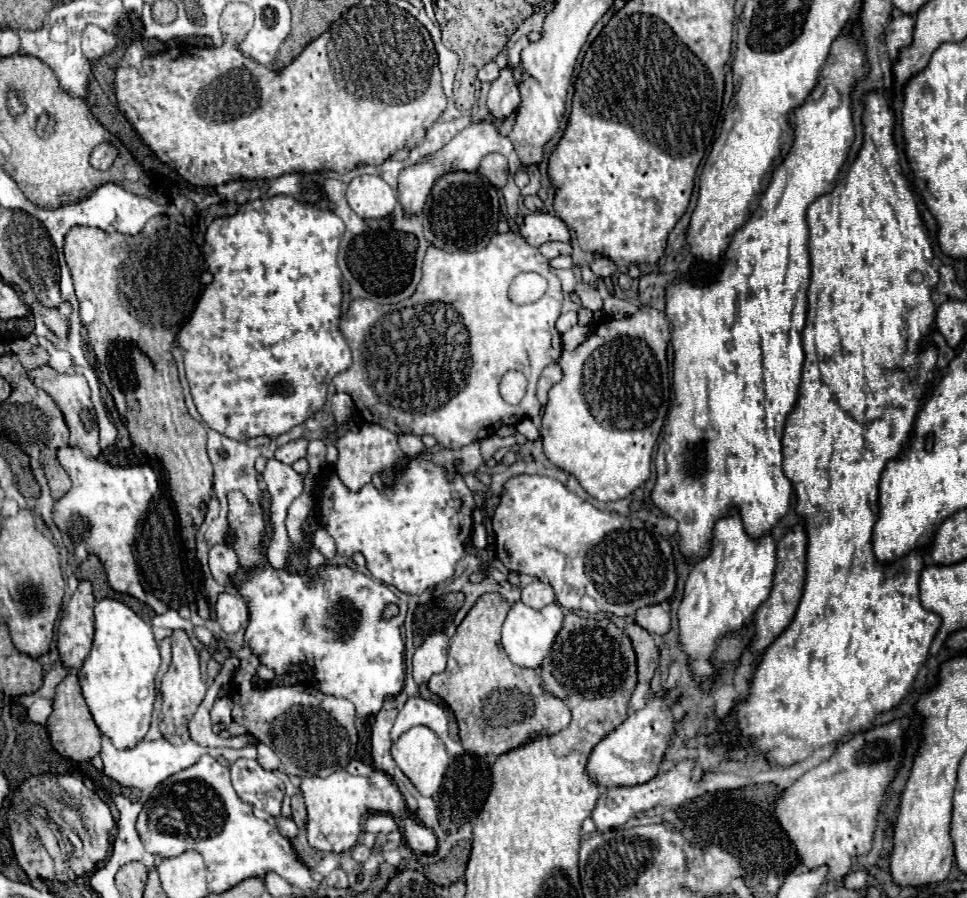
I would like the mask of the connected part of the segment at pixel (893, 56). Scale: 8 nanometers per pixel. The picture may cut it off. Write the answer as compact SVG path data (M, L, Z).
M897 16L891 20L891 24L887 26L885 32L885 46L887 46L887 54L889 60L895 64L899 58L899 52L903 48L907 48L911 44L911 36L913 36L913 16Z

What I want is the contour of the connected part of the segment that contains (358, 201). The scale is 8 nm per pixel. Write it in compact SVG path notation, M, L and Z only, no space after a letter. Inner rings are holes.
M359 176L347 188L347 202L361 218L385 218L395 210L397 196L381 176Z

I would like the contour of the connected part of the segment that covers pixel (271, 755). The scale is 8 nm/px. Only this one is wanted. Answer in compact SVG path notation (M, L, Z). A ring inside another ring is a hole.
M257 744L257 750L259 750L259 756L257 756L257 762L265 768L265 770L277 770L279 768L279 758L277 758L277 754L269 748L269 746L265 746L265 744Z

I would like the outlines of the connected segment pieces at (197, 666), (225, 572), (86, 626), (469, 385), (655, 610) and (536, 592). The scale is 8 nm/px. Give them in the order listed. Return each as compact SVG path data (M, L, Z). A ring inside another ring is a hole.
M175 630L171 634L171 646L173 646L173 662L171 662L169 670L165 672L163 682L161 682L163 706L161 706L161 714L159 714L159 730L169 742L181 744L189 738L187 724L193 718L193 714L197 712L201 700L205 698L207 684L205 684L203 674L201 674L201 658L199 658L197 650L193 648L185 630Z
M217 544L209 552L209 568L211 568L213 578L219 584L231 584L229 578L237 572L235 552L229 546L225 546L225 544Z
M81 580L71 596L63 620L59 624L57 648L63 664L71 670L79 670L93 644L93 608L95 596L89 580Z
M509 228L503 234L493 234L483 250L446 252L431 244L421 272L423 278L415 294L395 306L375 306L367 298L351 302L349 312L341 318L341 332L351 348L353 364L333 378L335 390L349 394L367 422L381 424L395 434L429 434L449 450L483 440L501 426L513 426L523 418L539 416L541 404L535 398L537 378L545 366L561 356L561 336L555 330L555 320L561 314L563 292L559 278L549 270L547 258L535 246L529 246L519 232ZM525 270L545 276L549 288L535 304L519 306L509 300L509 286ZM391 312L399 312L399 322L385 324L391 326L385 328L383 322ZM509 370L519 370L529 380L527 394L517 406L507 404L499 394L499 382Z
M659 604L651 608L639 608L639 612L635 612L635 622L655 636L665 636L671 630L669 612Z
M535 580L535 582L531 582L529 586L523 588L521 602L527 604L529 608L539 610L539 608L545 608L547 604L555 602L555 592L553 592L553 588L549 584L545 584L541 580Z

